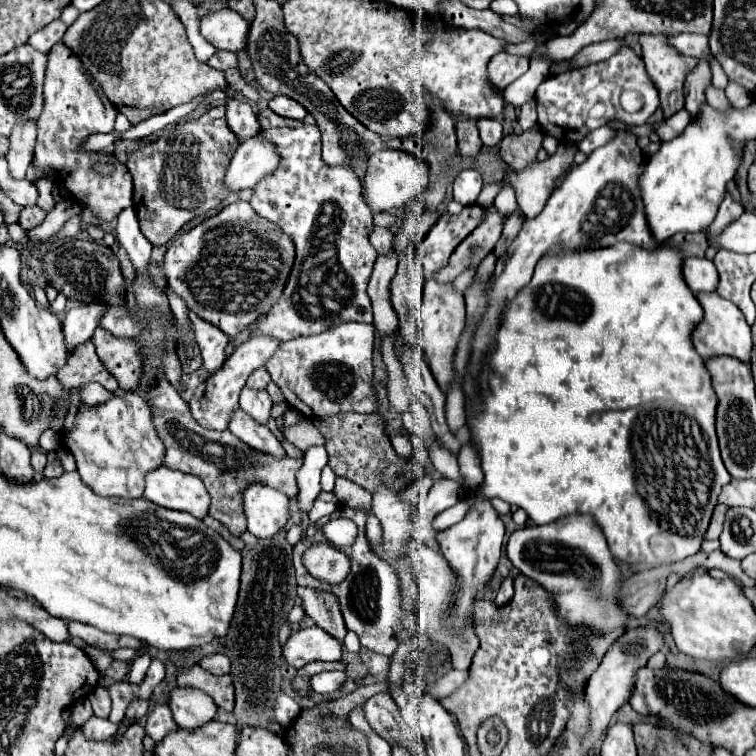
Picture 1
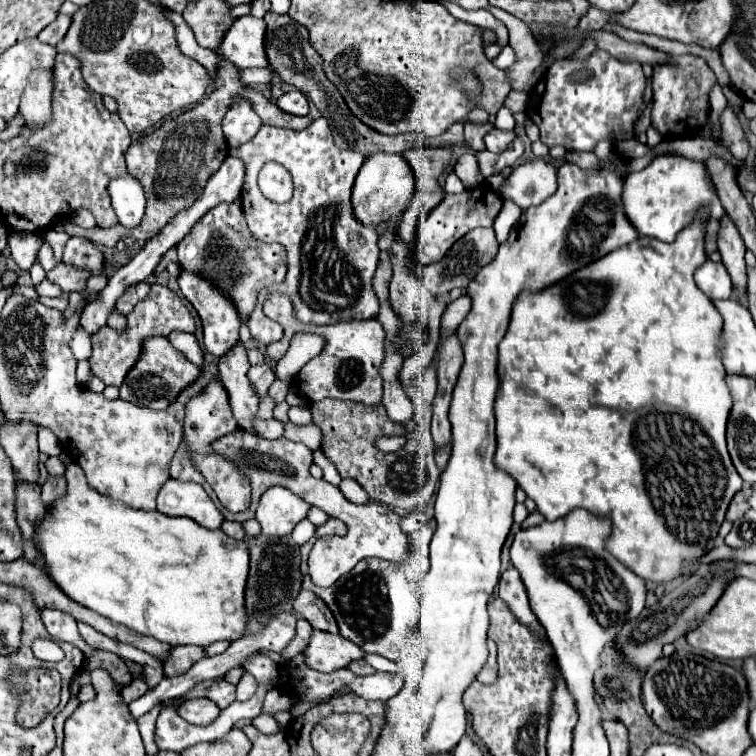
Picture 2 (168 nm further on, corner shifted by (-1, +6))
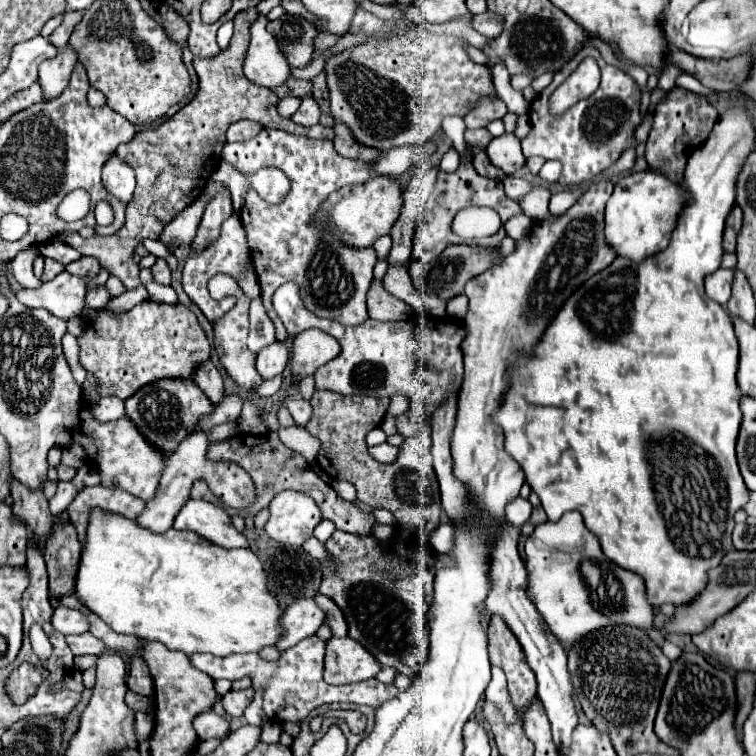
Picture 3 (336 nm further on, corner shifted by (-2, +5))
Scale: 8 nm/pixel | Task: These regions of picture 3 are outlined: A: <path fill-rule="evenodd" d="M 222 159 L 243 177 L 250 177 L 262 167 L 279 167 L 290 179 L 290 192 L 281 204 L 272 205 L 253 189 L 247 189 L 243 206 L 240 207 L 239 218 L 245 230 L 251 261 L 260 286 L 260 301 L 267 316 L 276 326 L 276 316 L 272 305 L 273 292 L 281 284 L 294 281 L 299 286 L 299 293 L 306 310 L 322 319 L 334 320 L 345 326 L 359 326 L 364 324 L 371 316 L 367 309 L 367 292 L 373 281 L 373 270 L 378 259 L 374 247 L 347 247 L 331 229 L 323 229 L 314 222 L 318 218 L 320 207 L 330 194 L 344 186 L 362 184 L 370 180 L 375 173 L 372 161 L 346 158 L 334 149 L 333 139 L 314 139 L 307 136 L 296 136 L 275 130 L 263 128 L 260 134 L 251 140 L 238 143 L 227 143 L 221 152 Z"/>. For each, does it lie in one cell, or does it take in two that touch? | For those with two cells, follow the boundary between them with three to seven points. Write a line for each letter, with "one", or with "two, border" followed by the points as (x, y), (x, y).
A: one

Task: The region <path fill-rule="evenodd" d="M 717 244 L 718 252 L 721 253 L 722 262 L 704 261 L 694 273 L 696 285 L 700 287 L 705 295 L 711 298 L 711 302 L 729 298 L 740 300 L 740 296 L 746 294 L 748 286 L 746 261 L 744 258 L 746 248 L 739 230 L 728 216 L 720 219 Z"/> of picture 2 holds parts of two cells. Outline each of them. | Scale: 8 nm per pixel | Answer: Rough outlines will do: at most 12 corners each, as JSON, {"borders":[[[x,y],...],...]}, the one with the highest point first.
{"borders":[[[728,216],[720,219],[717,244],[731,276],[732,298],[748,286],[746,248]],[[704,261],[695,271],[697,287],[711,302],[732,298],[723,262]]]}

